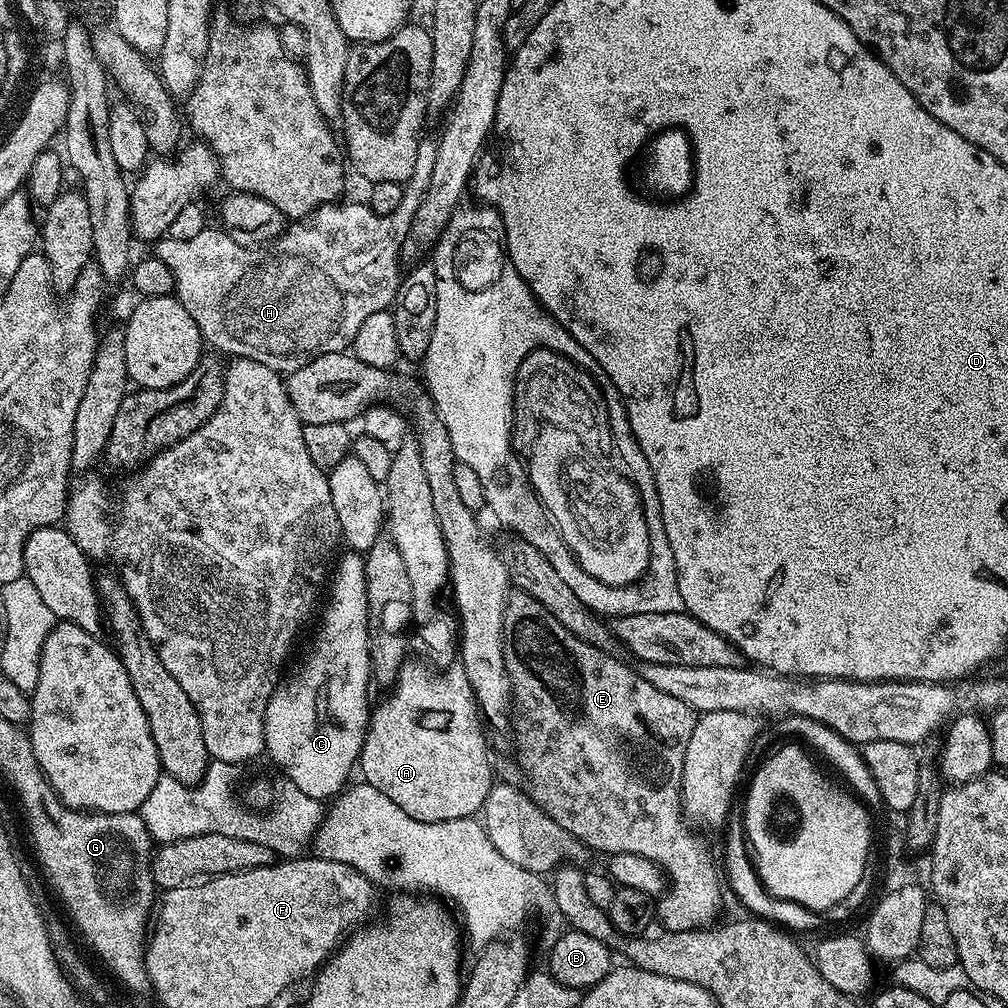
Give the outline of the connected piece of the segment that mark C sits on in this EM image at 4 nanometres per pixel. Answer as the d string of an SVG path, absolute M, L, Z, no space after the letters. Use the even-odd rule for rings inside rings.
M351 550L345 553L335 561L330 576L332 597L324 613L323 608L319 613L320 629L300 669L288 681L285 679L272 688L264 719L266 756L288 775L289 785L321 802L327 801L327 796L336 798L345 791L348 775L357 767L370 719L370 611L365 557Z

